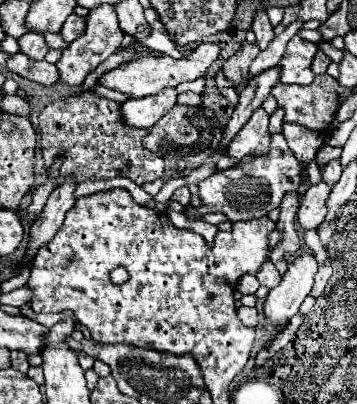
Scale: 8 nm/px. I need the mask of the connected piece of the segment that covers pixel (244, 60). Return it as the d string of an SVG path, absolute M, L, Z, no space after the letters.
M243 42L241 48L223 62L223 74L231 80L233 86L245 86L247 74L249 74L249 64L253 62L253 58L257 54L259 54L259 48L255 44Z

